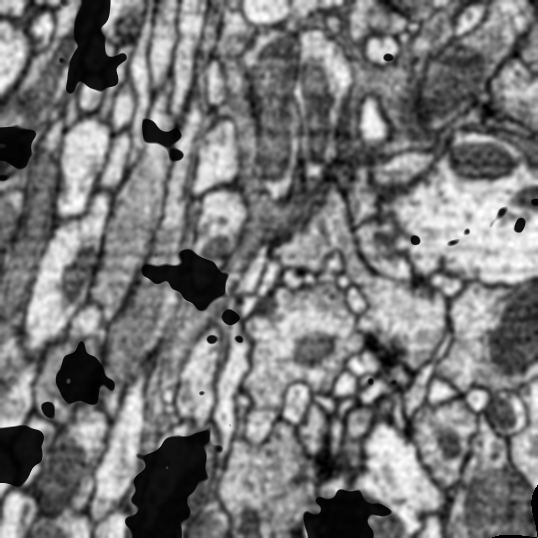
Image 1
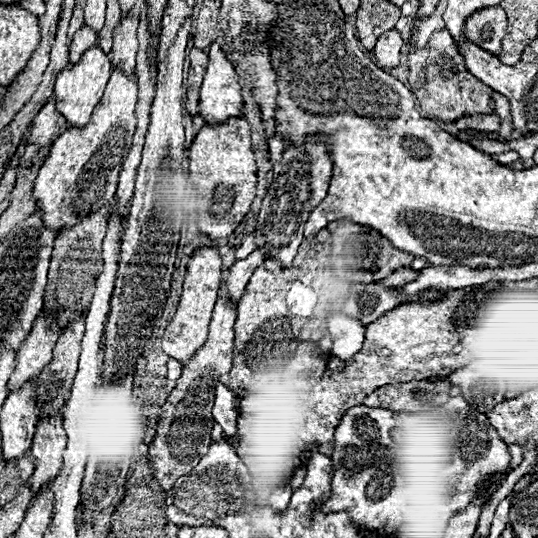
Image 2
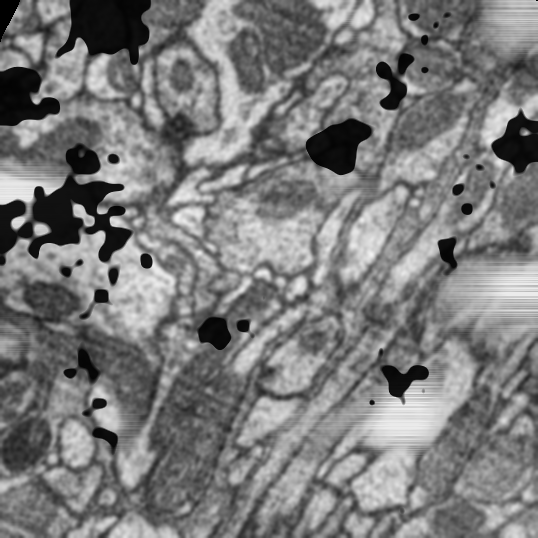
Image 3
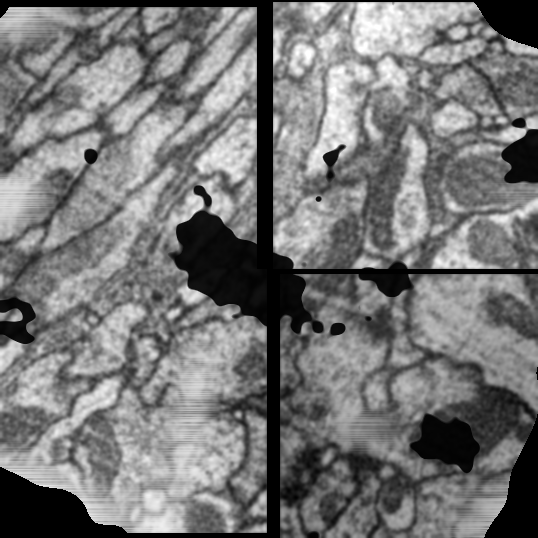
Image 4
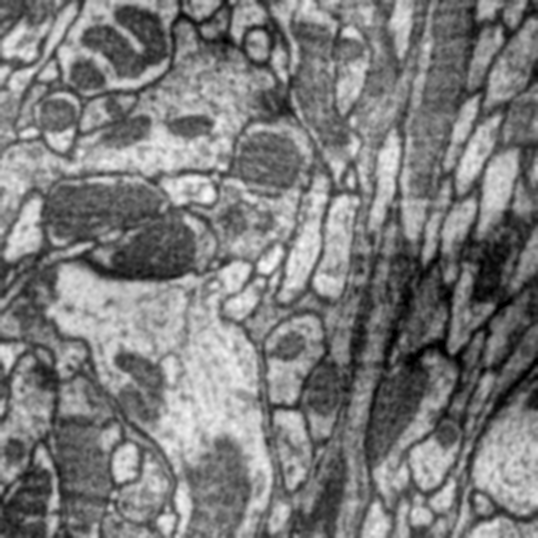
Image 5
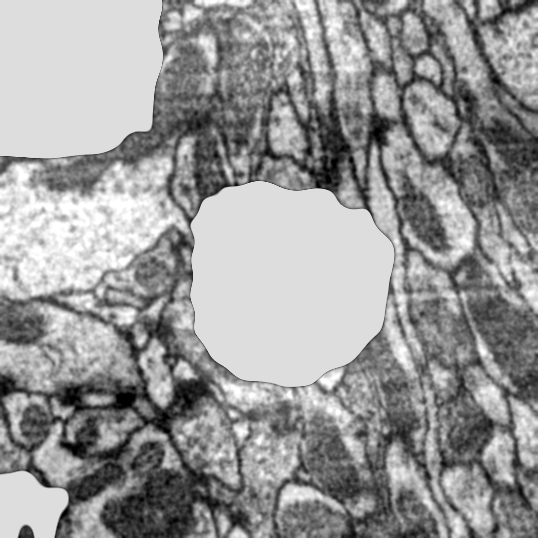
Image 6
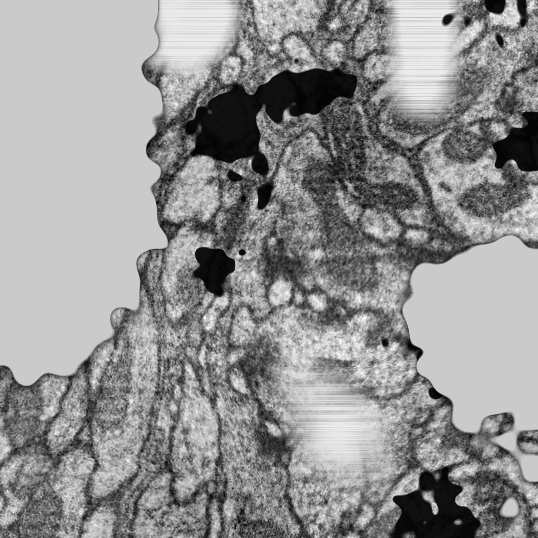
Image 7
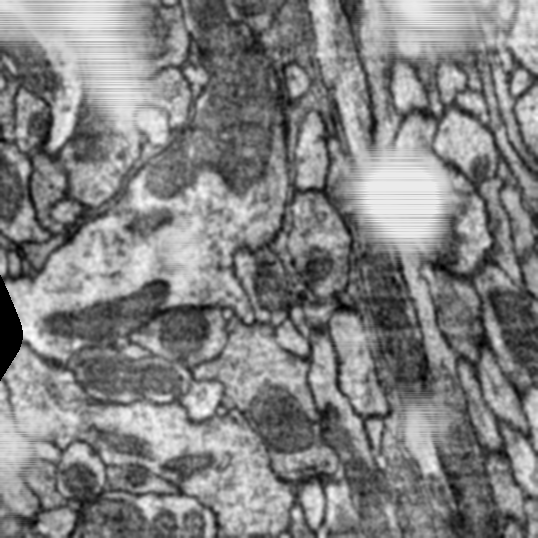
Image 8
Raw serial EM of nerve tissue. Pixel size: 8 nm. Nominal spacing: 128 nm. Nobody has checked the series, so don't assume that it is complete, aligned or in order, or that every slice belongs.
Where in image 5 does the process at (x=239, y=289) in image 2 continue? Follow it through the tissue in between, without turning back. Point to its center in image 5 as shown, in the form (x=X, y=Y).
(x=268, y=259)

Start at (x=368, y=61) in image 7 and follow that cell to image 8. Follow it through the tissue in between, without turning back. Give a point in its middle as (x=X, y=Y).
(x=153, y=125)

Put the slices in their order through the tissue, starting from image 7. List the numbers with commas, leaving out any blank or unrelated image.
7, 4, 1, 3, 6, 2, 8, 5

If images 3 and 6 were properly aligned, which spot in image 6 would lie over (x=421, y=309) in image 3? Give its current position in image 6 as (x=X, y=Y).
(x=405, y=305)

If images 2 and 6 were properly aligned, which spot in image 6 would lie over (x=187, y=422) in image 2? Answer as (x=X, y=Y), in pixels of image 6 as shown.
(x=328, y=443)

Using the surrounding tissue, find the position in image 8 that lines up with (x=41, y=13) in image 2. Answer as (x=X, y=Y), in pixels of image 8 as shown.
(x=514, y=82)

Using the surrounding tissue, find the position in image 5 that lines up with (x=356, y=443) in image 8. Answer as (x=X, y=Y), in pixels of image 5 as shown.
(x=334, y=154)

